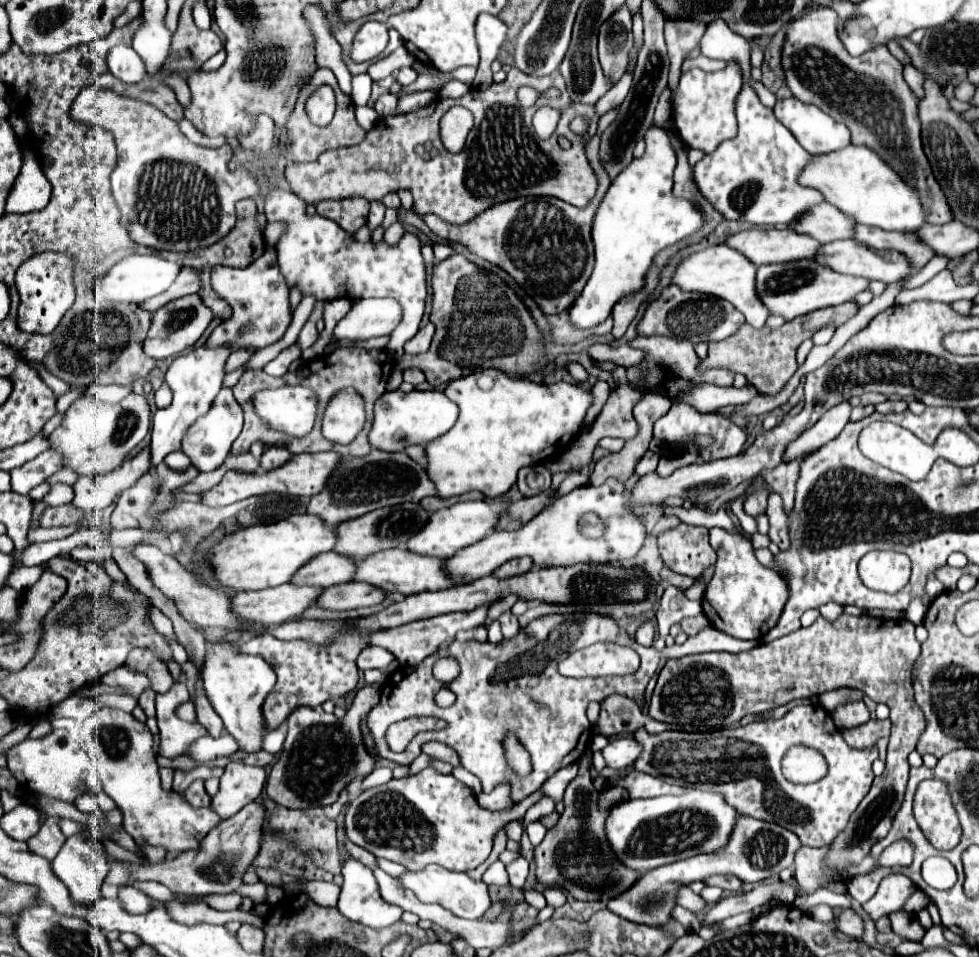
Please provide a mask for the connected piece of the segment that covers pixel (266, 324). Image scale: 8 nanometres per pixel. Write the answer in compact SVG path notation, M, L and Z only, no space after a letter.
M267 248L265 254L257 258L257 262L253 262L253 266L247 266L243 270L225 268L225 266L213 268L211 282L215 292L229 302L229 306L233 308L233 314L211 332L207 340L209 348L227 344L231 346L233 352L241 348L261 350L283 338L283 334L291 324L293 310L289 304L289 286L285 276L279 270L275 248Z

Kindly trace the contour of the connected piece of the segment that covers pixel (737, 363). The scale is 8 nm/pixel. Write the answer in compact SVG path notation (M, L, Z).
M847 302L841 306L821 308L821 310L805 314L805 316L793 318L775 330L771 330L769 326L763 326L761 330L751 330L751 326L745 322L733 336L729 336L723 342L717 342L715 344L717 352L711 356L711 360L703 360L701 366L705 366L705 368L729 368L733 372L741 372L747 376L749 386L753 386L757 390L757 394L777 396L797 370L795 352L797 352L799 344L805 338L811 338L827 322L827 318L837 320L839 316L845 316L845 320L847 320L849 316L853 316L853 312L857 312L855 302Z

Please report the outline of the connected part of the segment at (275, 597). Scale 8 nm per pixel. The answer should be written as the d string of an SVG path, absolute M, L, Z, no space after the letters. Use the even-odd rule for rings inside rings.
M291 582L277 588L237 592L235 610L241 618L257 626L275 626L289 618L299 618L319 600L321 592L323 590L317 586L299 586Z

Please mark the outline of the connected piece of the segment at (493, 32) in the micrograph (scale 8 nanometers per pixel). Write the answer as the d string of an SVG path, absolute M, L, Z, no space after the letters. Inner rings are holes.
M481 14L477 18L477 44L481 54L481 64L477 68L477 76L473 86L491 86L491 64L499 56L499 50L507 42L507 24L501 22L497 16Z

